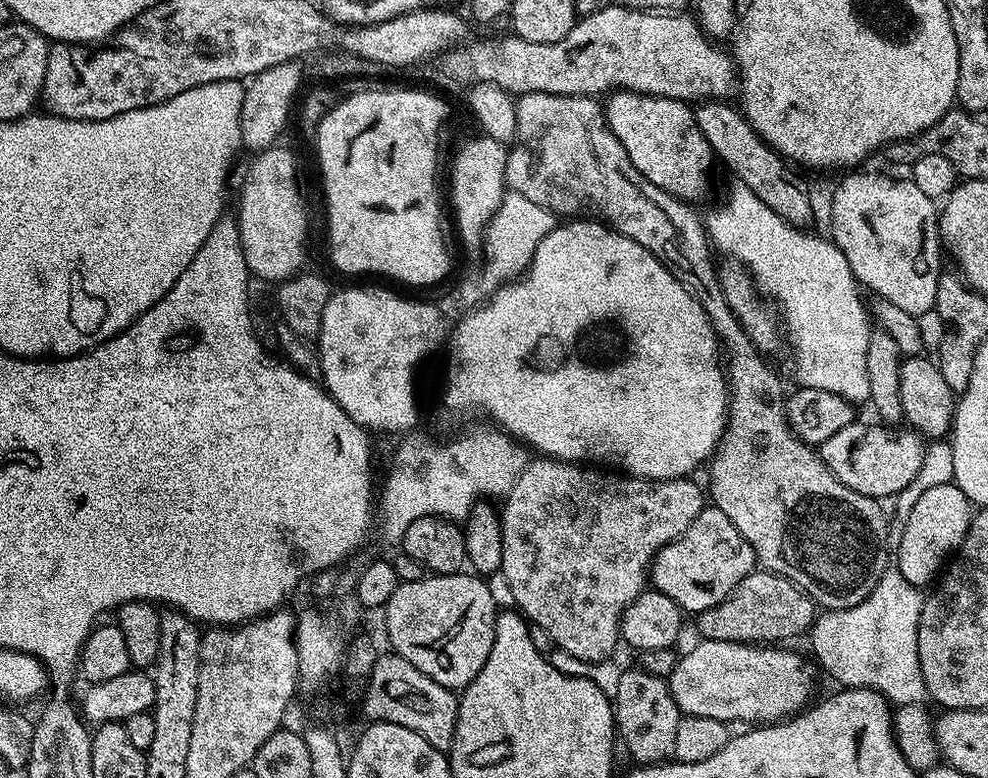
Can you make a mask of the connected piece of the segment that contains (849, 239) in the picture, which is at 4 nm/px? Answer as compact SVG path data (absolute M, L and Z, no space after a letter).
M864 170L848 174L853 176L846 177L832 196L830 239L838 246L838 250L842 250L842 254L846 254L846 262L850 262L850 270L856 276L857 285L865 289L868 287L873 297L894 302L894 306L906 310L906 314L919 318L936 307L942 271L937 205L926 194L922 194L922 190L918 190L910 178L899 180L896 176L883 176L880 172L860 171Z

